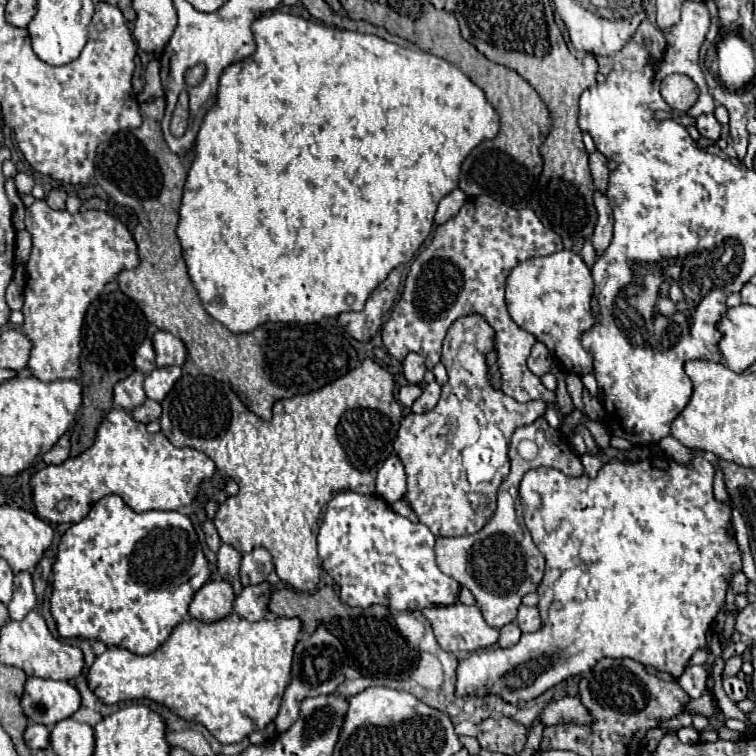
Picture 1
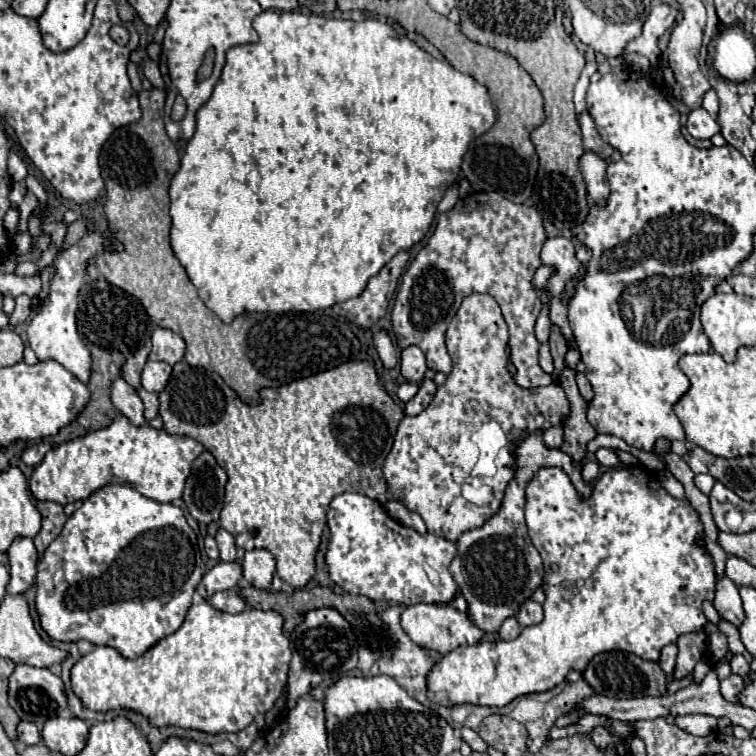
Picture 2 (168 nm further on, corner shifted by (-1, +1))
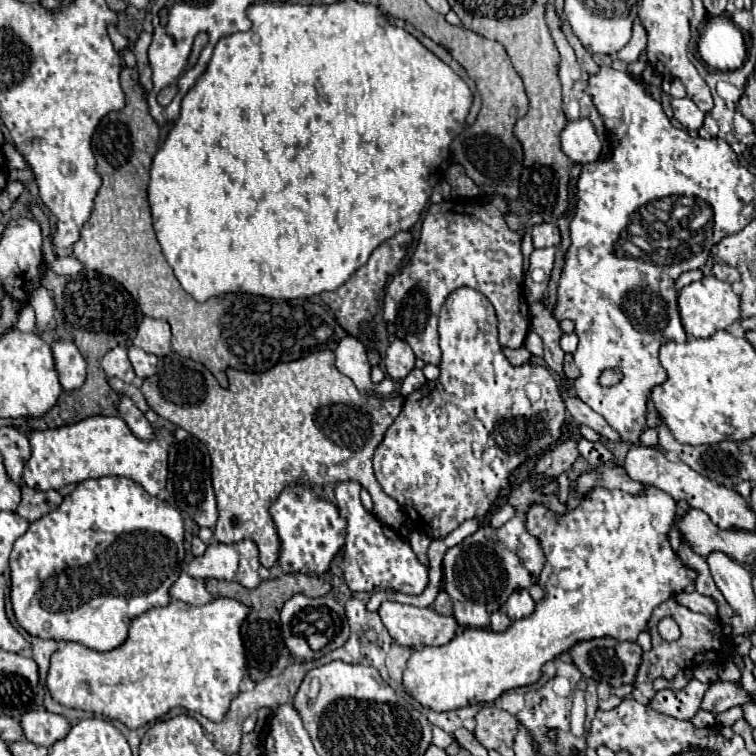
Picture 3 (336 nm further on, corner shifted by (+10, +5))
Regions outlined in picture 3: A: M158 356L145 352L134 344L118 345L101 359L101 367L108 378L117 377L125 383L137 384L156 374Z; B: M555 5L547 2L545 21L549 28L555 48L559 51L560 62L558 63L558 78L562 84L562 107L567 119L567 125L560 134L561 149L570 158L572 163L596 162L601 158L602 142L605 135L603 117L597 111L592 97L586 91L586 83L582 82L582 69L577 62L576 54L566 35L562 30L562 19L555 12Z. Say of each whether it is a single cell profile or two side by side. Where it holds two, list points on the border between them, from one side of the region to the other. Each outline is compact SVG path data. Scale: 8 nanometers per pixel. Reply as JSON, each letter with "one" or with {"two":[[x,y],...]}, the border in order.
{"A":{"two":[[128,346],[126,353],[137,380]]},"B":{"two":[[567,119],[587,116],[593,124],[594,130],[603,138]]}}

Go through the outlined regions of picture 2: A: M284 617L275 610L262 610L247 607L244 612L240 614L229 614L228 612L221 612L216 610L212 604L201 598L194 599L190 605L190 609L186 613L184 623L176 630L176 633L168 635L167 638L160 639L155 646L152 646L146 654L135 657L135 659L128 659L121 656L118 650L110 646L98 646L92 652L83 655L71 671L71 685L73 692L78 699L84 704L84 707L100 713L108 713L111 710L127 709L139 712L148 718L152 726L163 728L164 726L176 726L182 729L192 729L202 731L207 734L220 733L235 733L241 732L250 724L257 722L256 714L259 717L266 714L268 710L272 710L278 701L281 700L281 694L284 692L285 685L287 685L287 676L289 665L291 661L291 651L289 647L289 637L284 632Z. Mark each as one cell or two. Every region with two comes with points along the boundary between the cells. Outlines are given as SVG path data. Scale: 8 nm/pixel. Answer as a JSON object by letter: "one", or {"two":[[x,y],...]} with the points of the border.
{"A":"one"}

